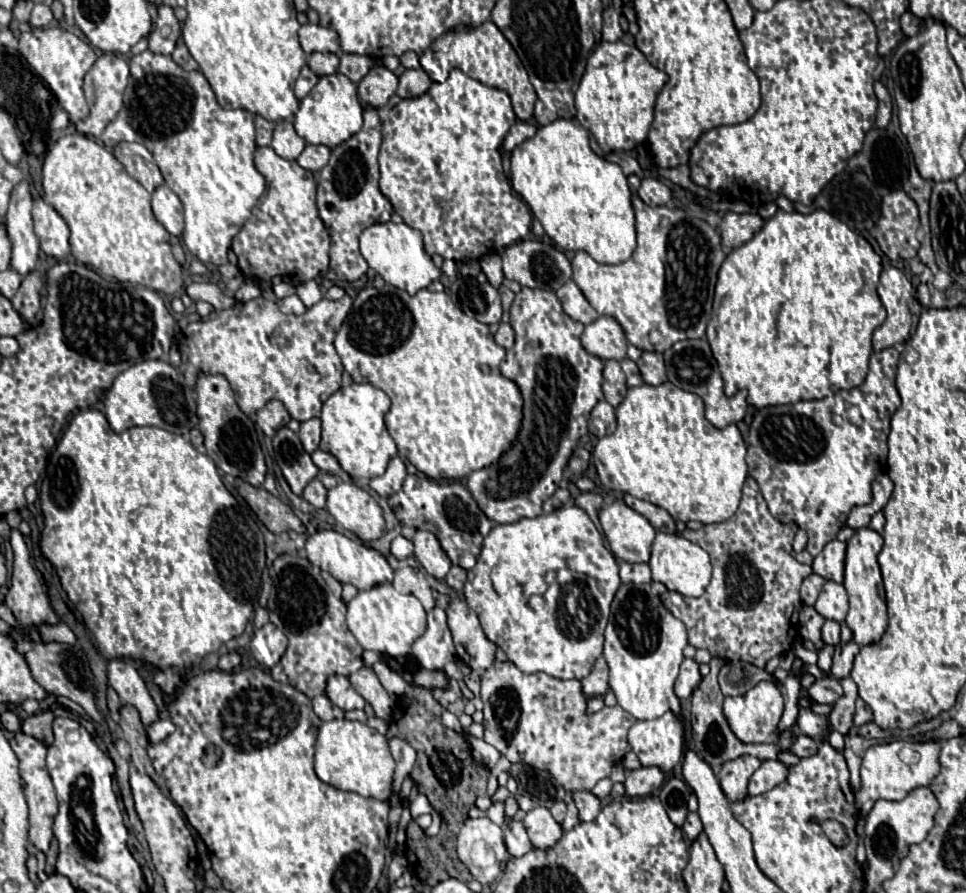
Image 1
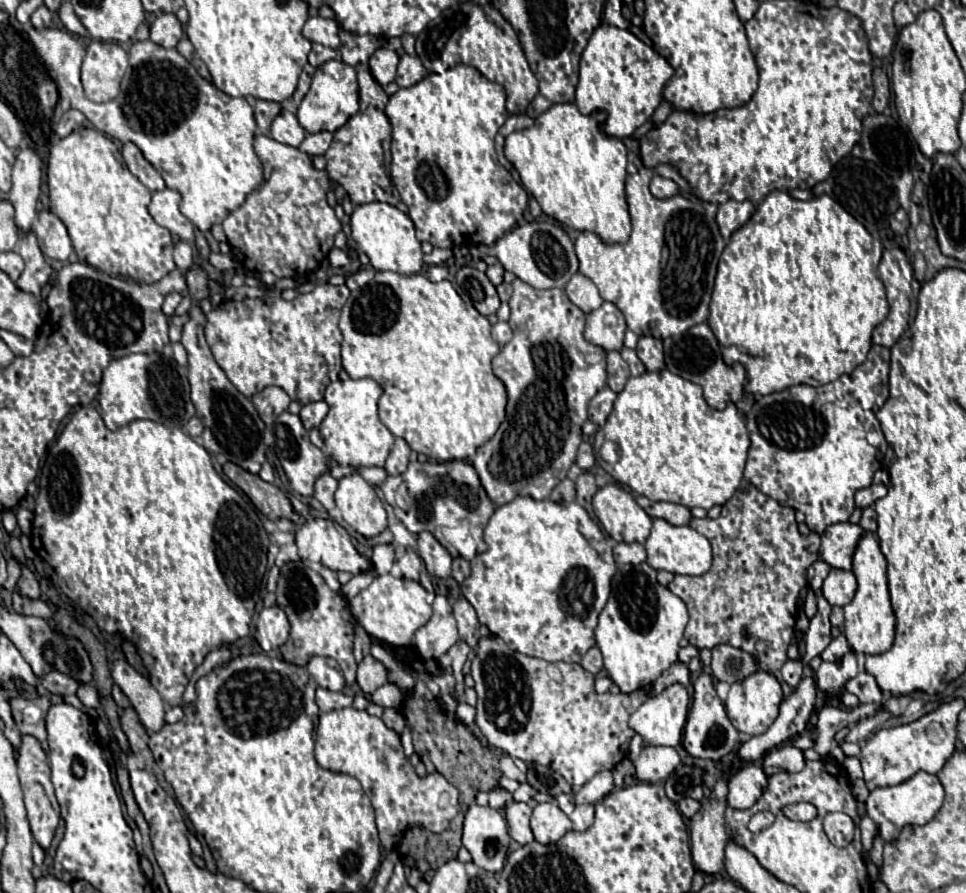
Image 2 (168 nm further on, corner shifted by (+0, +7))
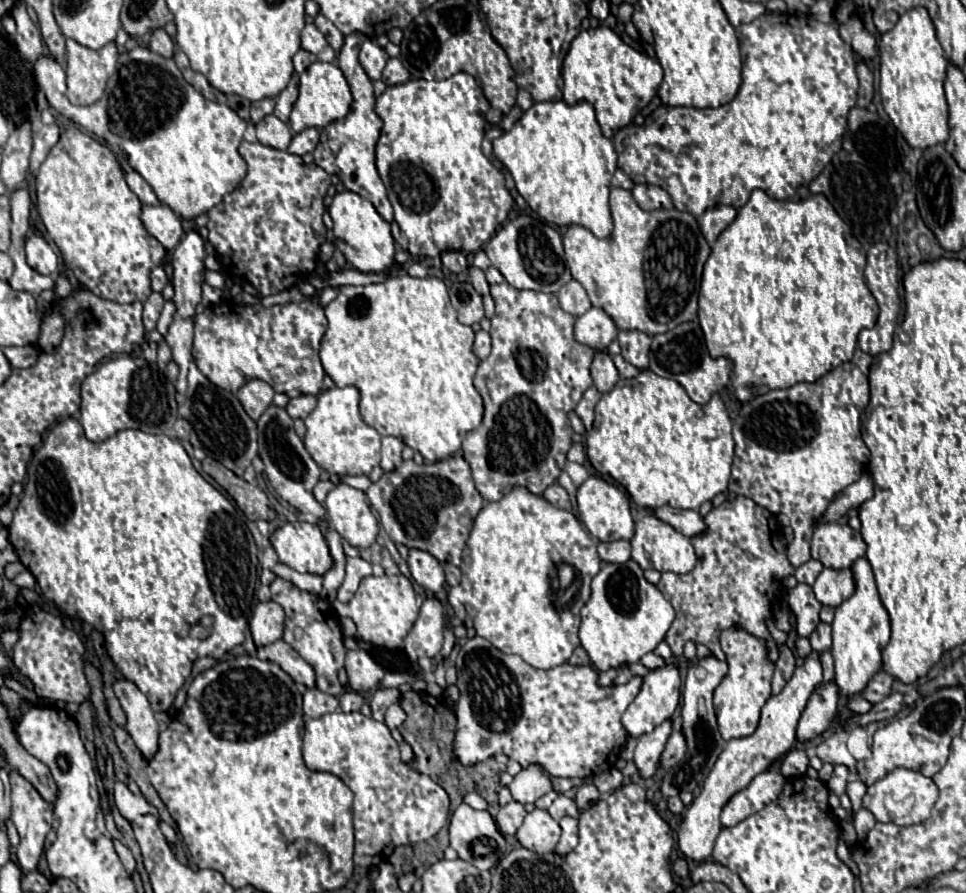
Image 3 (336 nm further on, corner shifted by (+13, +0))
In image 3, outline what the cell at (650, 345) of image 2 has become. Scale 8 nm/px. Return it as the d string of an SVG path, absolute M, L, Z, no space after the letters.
M621 331L617 337L621 345L621 355L627 363L635 365L637 369L647 369L649 367L649 345L651 339L641 333L641 331Z

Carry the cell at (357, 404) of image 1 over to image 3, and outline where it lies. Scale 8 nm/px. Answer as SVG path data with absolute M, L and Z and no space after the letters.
M333 387L317 395L315 411L305 419L305 447L315 463L329 475L369 475L379 465L381 435L369 427L359 413L359 391L355 387Z

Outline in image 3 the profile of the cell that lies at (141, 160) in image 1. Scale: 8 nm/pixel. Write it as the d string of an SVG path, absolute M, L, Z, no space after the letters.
M127 171L127 173L125 173L125 179L127 179L129 189L139 197L139 201L141 201L143 205L159 205L157 195L153 193L153 189L149 187L149 183L147 183L139 173Z

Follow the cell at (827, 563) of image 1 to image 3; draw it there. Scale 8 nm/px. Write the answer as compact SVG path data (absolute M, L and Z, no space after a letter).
M819 523L811 539L811 557L829 569L847 569L855 559L865 555L861 533L849 525Z

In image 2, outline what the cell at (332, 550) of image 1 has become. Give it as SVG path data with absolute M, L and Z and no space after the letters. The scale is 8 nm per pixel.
M316 518L316 520L302 524L296 530L296 546L298 546L298 554L302 560L318 562L318 564L322 564L334 572L344 570L350 574L358 574L358 572L364 572L370 568L370 560L360 554L356 542L350 538L350 534L340 524L336 524L334 520Z

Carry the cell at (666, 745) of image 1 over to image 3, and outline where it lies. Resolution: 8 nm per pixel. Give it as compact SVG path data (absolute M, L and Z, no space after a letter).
M665 665L665 667L659 667L655 671L651 671L649 675L645 675L645 681L643 681L643 687L641 687L641 693L635 697L635 701L627 707L627 711L623 713L623 727L625 731L639 739L641 735L645 733L651 733L655 727L659 727L663 721L671 719L673 711L677 709L679 705L679 699L681 699L681 677L679 677L679 671L675 665Z

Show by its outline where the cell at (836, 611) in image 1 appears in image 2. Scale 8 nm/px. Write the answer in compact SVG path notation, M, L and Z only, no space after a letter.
M832 568L822 584L822 594L832 606L846 606L856 594L856 578L850 570Z

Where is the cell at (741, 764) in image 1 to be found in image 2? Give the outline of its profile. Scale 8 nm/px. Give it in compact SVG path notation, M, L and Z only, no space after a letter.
M756 764L742 766L728 780L728 788L730 788L728 804L736 810L746 810L754 806L754 802L764 794L766 782L768 782L768 776L760 766Z

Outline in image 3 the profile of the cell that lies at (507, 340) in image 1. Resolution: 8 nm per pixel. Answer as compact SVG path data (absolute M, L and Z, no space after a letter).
M479 331L479 333L475 335L473 351L477 353L479 359L485 359L485 357L491 353L491 335L489 335L487 331Z

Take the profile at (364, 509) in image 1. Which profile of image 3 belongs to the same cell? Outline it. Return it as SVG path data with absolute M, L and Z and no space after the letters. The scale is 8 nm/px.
M339 483L325 499L329 525L353 547L369 547L375 543L379 525L367 505L365 493Z

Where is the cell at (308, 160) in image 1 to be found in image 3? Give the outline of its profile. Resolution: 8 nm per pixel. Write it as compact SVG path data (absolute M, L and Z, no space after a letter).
M305 129L303 133L297 133L289 145L291 155L305 155L311 153L319 143L319 131L317 129Z

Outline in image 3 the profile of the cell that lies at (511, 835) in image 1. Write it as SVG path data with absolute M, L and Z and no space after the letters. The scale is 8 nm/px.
M511 801L511 803L507 803L505 807L499 809L495 821L497 821L503 835L515 835L517 829L521 827L525 815L527 815L525 807L521 803L517 803L517 801Z

